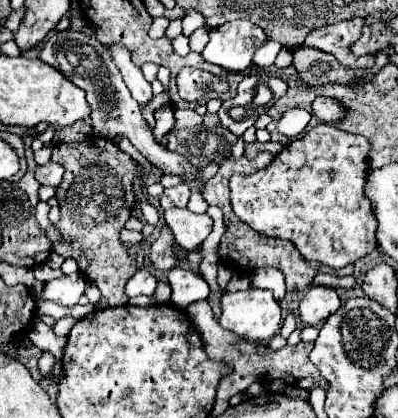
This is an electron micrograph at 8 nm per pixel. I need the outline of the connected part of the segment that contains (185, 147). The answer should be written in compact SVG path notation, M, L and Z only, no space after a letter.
M176 109L176 125L168 133L170 151L178 151L186 155L186 159L190 159L190 163L194 163L196 167L206 167L210 163L222 165L224 159L230 157L230 151L236 141L238 137L220 125L218 115L214 113L198 115L194 109Z

